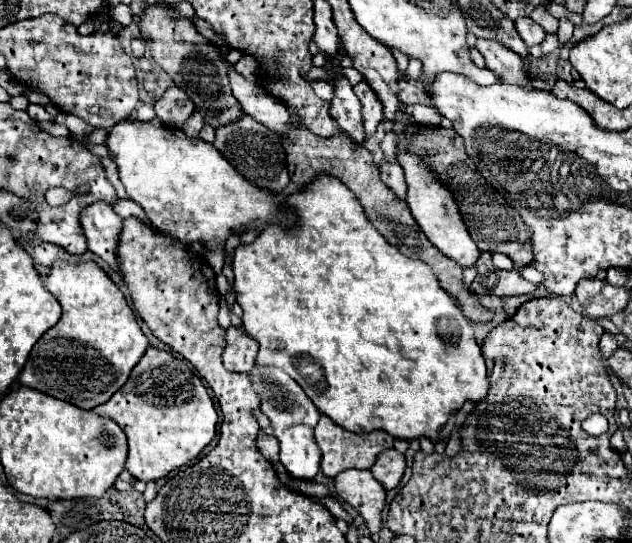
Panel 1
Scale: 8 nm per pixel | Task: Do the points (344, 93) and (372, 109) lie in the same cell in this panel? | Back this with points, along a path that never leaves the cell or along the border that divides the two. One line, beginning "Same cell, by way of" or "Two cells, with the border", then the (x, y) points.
Two cells, with the border (353, 87), (355, 97), (358, 97), (358, 100), (360, 101), (362, 107), (362, 122), (366, 140)

